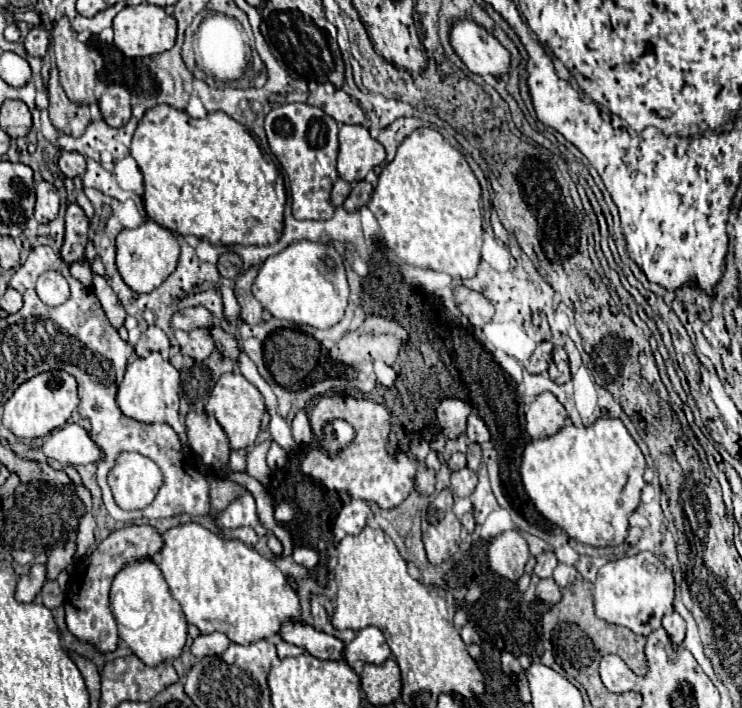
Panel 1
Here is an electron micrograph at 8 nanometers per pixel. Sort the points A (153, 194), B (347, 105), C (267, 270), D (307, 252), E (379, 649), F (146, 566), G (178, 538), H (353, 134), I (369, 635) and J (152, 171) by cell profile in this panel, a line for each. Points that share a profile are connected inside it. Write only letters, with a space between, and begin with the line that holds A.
A J
B
C D
E I
F
G
H

